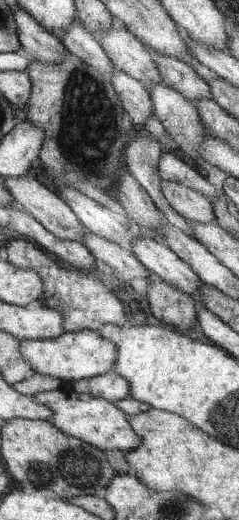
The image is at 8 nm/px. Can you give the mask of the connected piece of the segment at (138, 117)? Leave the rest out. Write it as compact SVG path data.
M114 67L111 83L127 113L130 126L136 132L145 132L144 126L149 114L154 113L151 97L146 86L130 77L124 70Z

